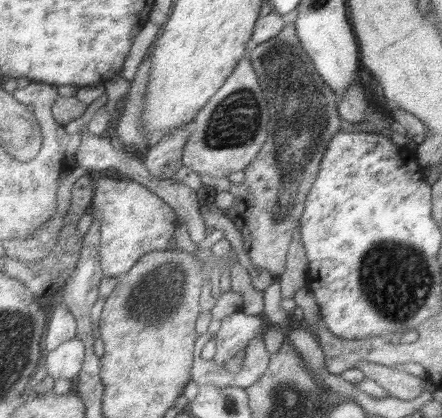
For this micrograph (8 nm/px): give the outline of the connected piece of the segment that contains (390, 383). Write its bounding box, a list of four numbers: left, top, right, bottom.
[356,361,422,401]

